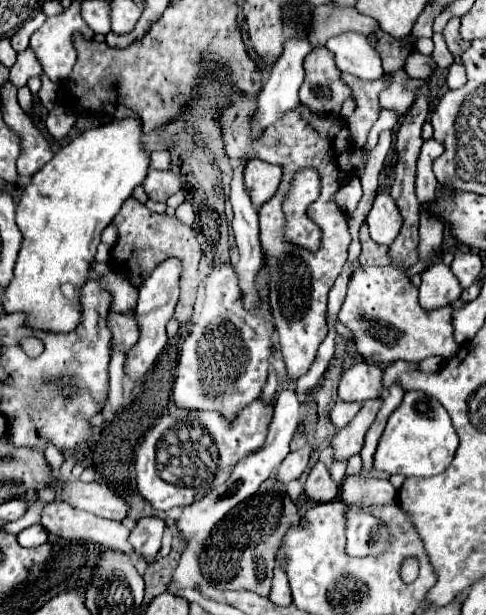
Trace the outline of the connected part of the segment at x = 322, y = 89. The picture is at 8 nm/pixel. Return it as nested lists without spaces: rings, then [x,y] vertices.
[[[314,48],[314,54],[308,54],[304,60],[304,70],[306,78],[300,88],[300,102],[316,114],[338,116],[342,104],[352,98],[352,92],[340,80],[332,52]]]

